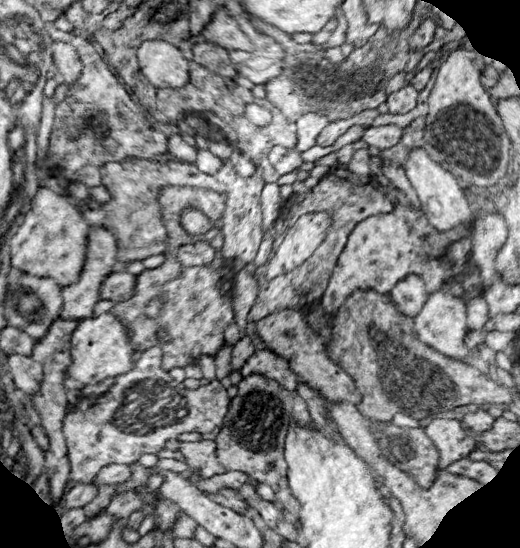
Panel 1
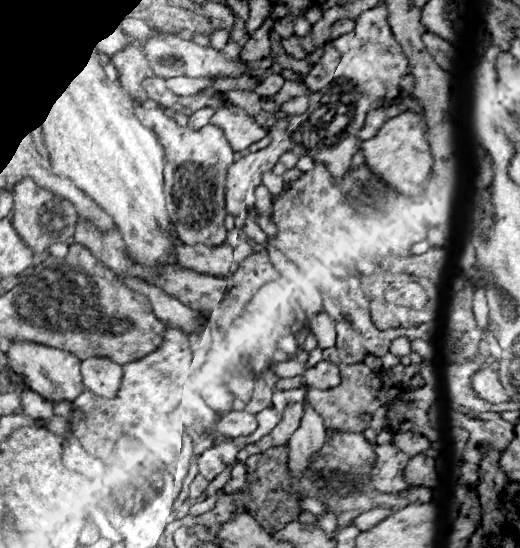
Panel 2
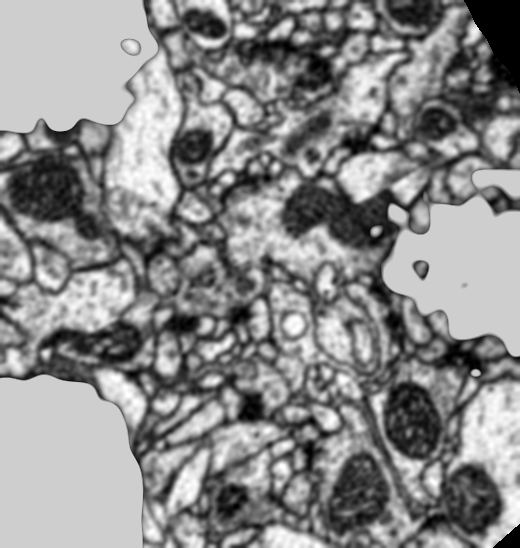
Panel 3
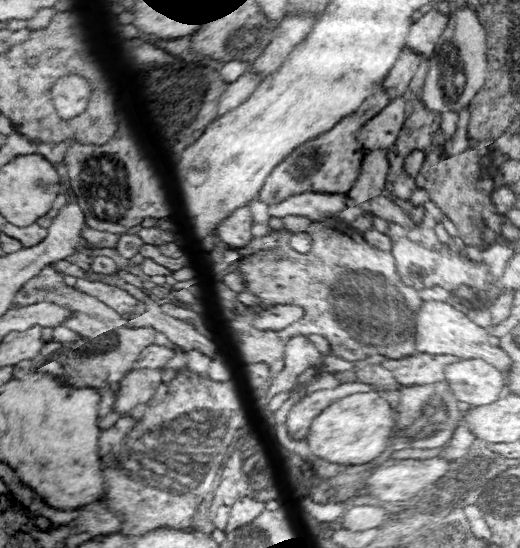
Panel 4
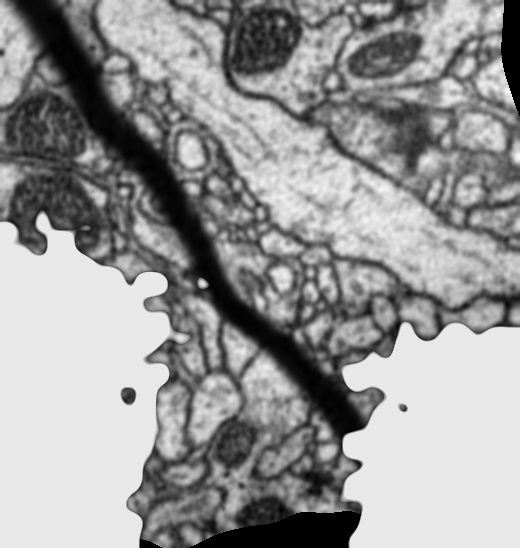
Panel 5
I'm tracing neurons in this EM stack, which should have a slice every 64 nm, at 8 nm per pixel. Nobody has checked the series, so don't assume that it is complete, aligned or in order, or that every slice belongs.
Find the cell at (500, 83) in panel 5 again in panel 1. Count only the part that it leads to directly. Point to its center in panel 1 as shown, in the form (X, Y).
(445, 433)

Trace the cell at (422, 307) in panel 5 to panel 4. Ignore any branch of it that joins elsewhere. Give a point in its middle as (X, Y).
(397, 81)

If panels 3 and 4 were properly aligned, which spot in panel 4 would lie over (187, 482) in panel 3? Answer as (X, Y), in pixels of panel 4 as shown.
(59, 314)

